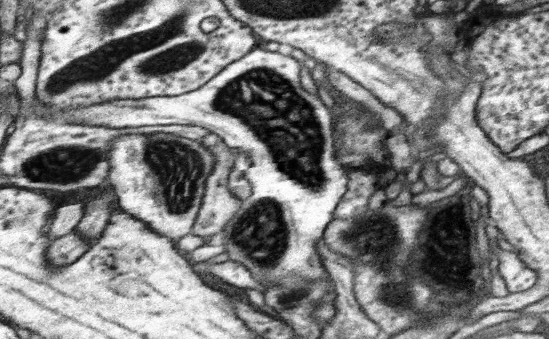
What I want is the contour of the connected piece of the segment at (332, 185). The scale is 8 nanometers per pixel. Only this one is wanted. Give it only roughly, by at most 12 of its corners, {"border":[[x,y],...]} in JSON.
{"border":[[253,48],[204,86],[36,115],[193,125],[250,196],[218,242],[255,282],[330,281],[349,176],[296,59]]}

